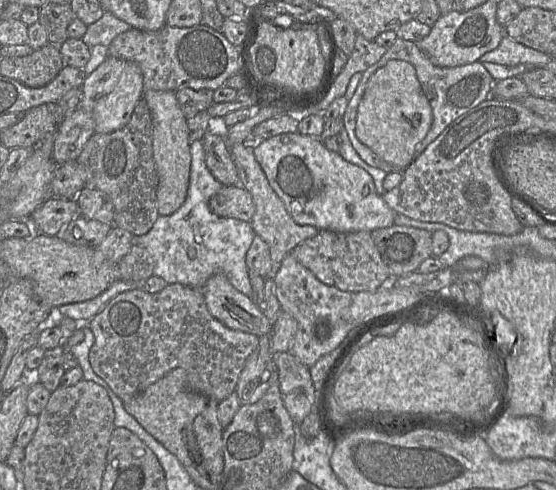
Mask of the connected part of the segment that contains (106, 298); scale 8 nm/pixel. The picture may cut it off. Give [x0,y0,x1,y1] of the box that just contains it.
[51,280,140,323]

